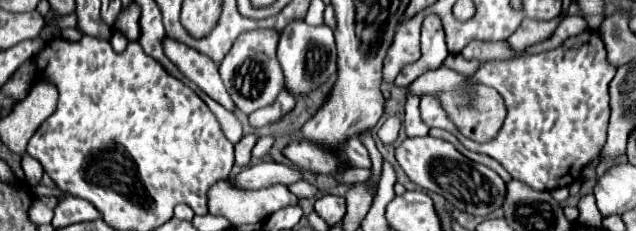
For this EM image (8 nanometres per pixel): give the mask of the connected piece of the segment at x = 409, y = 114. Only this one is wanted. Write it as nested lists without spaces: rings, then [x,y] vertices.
[[[408,95],[406,101],[406,119],[404,119],[404,127],[408,137],[418,137],[418,135],[428,135],[428,125],[420,119],[420,99],[414,95]]]

